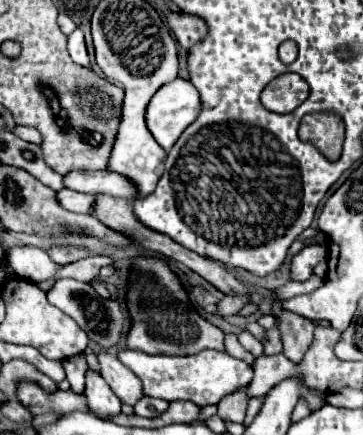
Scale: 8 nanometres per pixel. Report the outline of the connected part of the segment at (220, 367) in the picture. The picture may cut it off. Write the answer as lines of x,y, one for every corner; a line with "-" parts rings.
118,351
118,359
132,369
144,383
144,393
148,397
164,401
192,401
200,409
206,405
218,405
222,397
232,395
234,391
248,387
252,381
252,367
240,359
230,357
228,353
202,351
190,357
166,357
166,355
148,355
144,351

